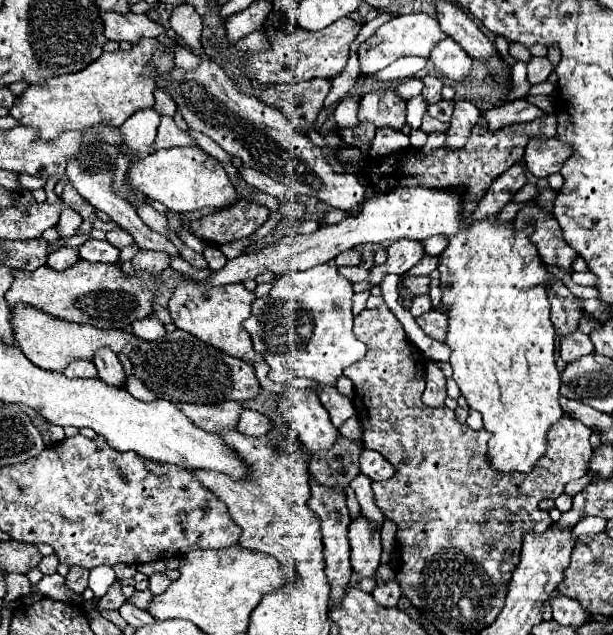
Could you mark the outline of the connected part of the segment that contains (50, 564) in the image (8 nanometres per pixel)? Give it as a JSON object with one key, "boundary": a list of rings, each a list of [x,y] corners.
{"boundary":[[[49,555],[49,557],[43,557],[43,559],[41,559],[41,563],[39,563],[37,569],[39,569],[43,575],[51,575],[51,573],[57,571],[57,565],[59,565],[57,555]]]}

